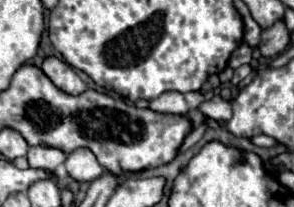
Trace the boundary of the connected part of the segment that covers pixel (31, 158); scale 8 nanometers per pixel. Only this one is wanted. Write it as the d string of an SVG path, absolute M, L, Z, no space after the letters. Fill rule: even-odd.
M37 145L37 147L29 147L27 153L27 161L31 167L43 167L43 169L61 169L61 165L65 163L67 155L61 149L53 149L47 145Z

